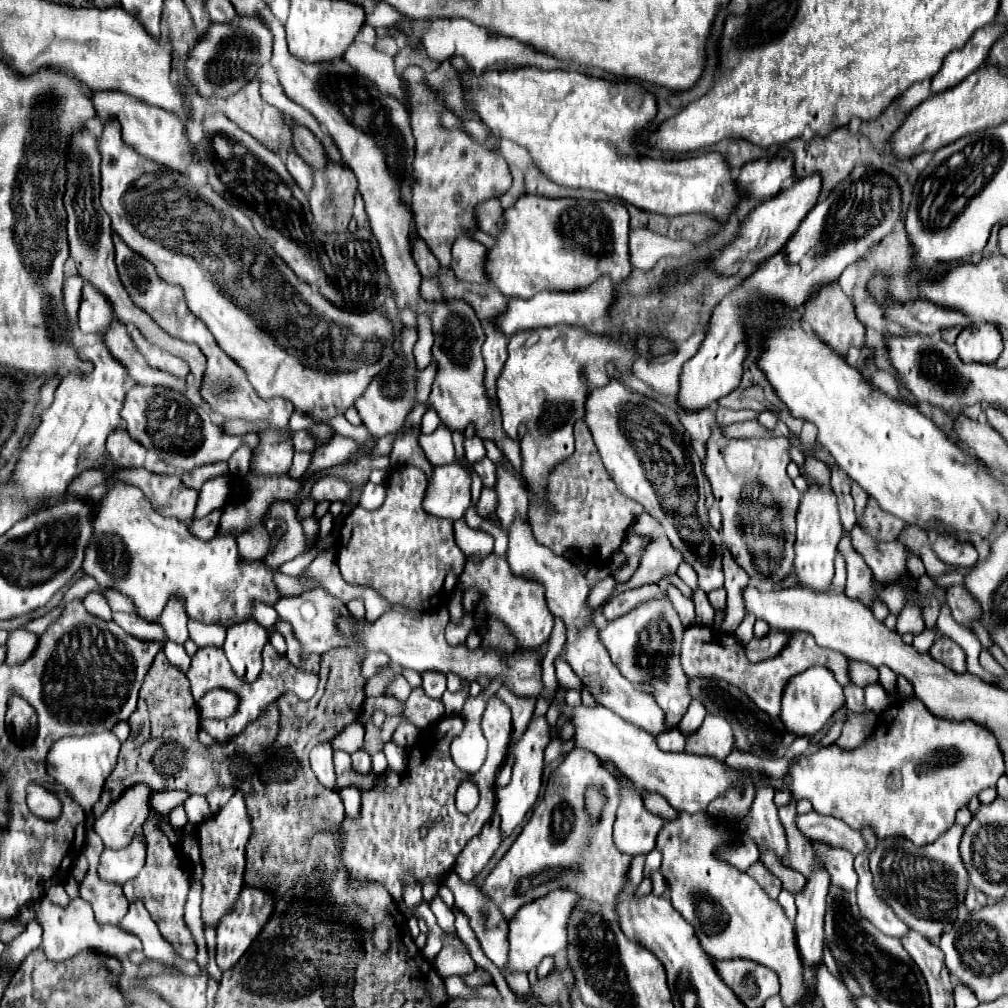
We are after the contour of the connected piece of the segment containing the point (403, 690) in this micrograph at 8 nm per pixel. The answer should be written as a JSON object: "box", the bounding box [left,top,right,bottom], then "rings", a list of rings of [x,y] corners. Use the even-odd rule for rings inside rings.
{"box":[385,675,413,701],"rings":[[[399,675],[395,681],[391,681],[389,687],[385,689],[387,695],[393,695],[393,697],[397,697],[397,699],[401,699],[401,701],[405,701],[405,699],[411,695],[411,691],[413,691],[413,689],[411,689],[411,685],[409,685],[403,675]]]}

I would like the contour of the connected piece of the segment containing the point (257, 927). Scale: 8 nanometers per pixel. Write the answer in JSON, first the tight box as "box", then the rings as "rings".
{"box":[217,885,273,971],"rings":[[[249,885],[241,889],[235,909],[229,915],[225,915],[225,919],[217,925],[217,965],[221,971],[231,969],[239,961],[239,957],[247,951],[247,947],[253,943],[253,939],[267,923],[271,911],[273,911],[273,897],[269,891]]]}

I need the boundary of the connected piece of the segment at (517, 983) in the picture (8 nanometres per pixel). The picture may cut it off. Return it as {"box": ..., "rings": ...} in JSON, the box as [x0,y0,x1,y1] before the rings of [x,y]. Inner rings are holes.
{"box":[507,971,529,995],"rings":[[[525,971],[507,973],[507,983],[509,983],[509,989],[519,993],[519,995],[525,995],[529,991],[529,979],[527,979]]]}

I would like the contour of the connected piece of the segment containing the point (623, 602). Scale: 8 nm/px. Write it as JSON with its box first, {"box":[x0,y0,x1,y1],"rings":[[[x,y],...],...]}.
{"box":[603,583,667,621],"rings":[[[647,583],[647,585],[641,585],[641,587],[635,587],[635,589],[629,589],[617,597],[613,597],[605,609],[603,609],[603,615],[607,621],[611,619],[617,619],[617,617],[623,617],[625,613],[629,613],[633,607],[649,601],[649,599],[667,599],[667,593],[657,585],[657,583]]]}

